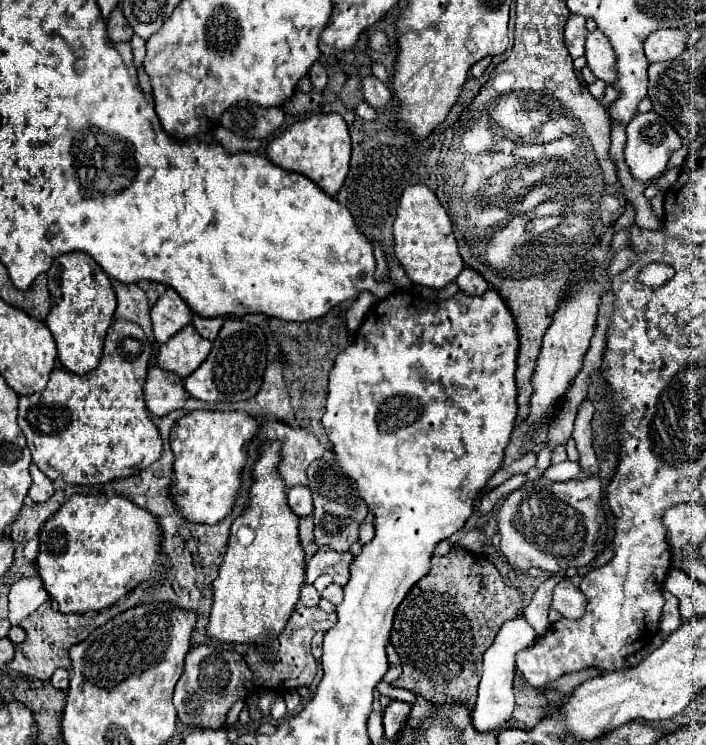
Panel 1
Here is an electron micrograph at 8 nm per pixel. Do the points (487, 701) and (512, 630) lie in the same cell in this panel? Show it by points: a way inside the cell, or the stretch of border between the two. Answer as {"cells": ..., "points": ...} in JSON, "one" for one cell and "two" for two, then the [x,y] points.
{"cells":"one","points":[[497,666]]}

